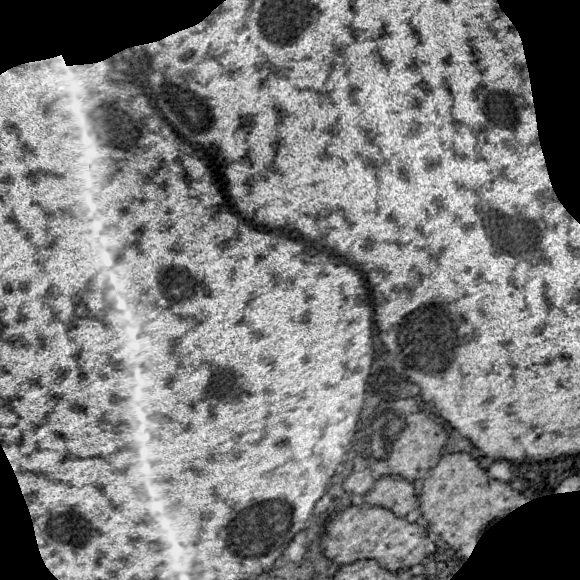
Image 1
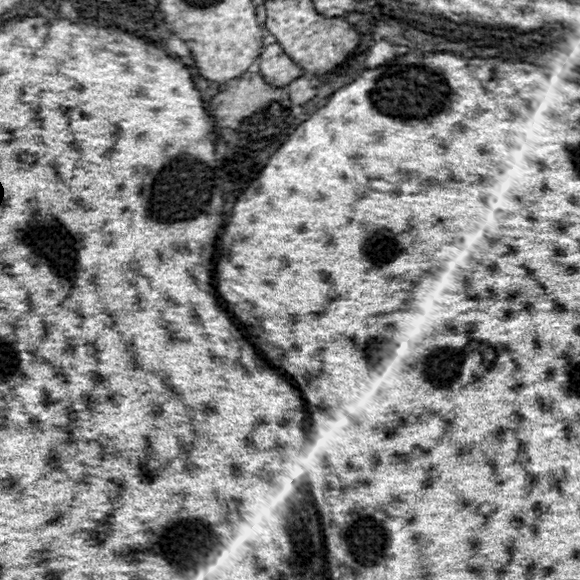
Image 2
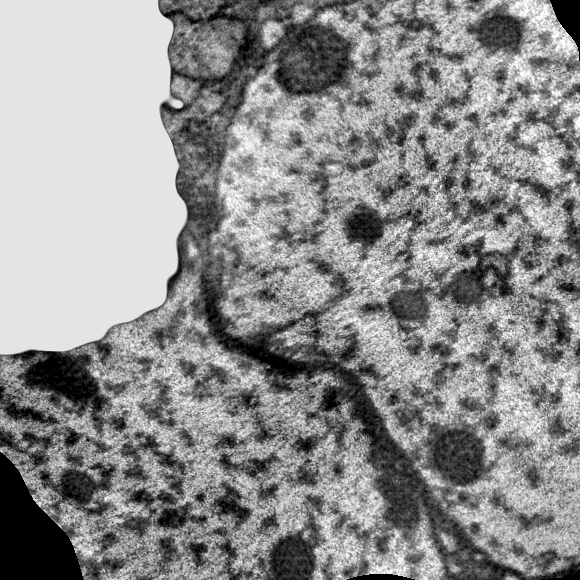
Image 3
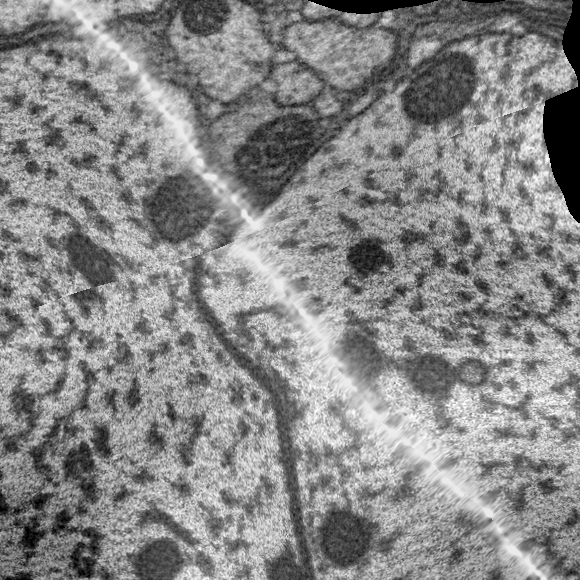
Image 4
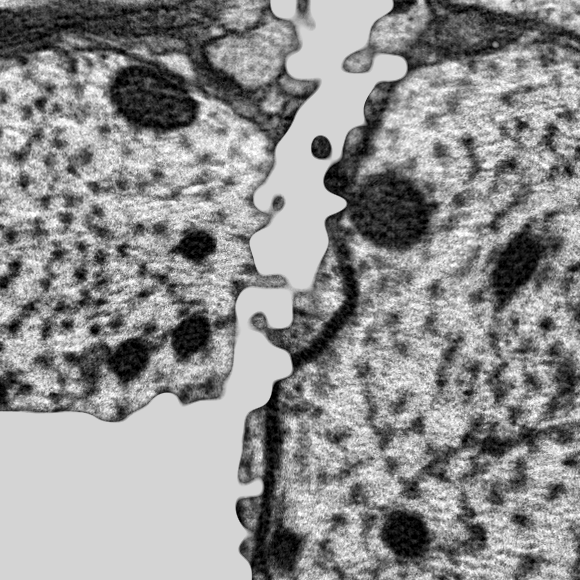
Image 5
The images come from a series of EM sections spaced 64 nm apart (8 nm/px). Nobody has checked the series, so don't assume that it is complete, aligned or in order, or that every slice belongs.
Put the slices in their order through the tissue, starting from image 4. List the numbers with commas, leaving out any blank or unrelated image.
4, 5, 3, 2, 1

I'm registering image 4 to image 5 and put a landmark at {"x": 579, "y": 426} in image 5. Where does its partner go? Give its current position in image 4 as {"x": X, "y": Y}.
{"x": 0, "y": 432}

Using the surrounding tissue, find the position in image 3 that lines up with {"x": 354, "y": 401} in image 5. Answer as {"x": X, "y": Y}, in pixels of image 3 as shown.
{"x": 276, "y": 424}

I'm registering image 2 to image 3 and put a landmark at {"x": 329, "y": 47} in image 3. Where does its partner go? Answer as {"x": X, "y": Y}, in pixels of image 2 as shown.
{"x": 435, "y": 89}

